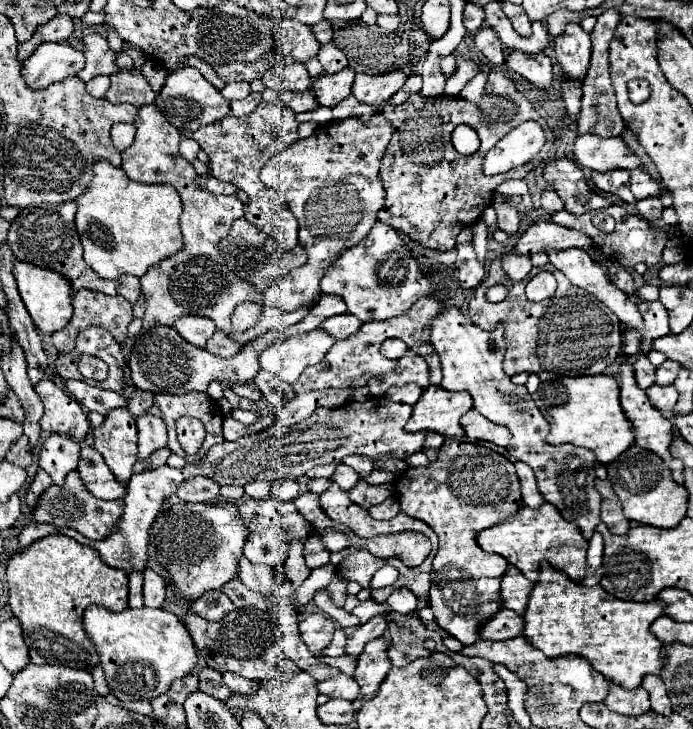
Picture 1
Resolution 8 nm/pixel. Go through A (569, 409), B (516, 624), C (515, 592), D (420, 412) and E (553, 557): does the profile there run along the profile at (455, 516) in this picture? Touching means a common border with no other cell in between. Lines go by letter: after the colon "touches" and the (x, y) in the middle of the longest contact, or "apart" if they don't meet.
A: apart
B: touches (486, 622)
C: touches (500, 586)
D: touches (455, 438)
E: touches (490, 527)

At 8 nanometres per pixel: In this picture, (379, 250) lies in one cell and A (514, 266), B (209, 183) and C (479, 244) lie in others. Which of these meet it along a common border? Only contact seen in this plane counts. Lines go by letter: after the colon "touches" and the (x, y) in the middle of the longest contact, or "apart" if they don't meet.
A: apart
B: apart
C: apart

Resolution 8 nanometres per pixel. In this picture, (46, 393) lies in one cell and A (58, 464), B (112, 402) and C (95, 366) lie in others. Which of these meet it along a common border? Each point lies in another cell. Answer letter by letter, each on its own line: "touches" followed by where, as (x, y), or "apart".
A: touches (65, 435)
B: touches (76, 401)
C: apart

